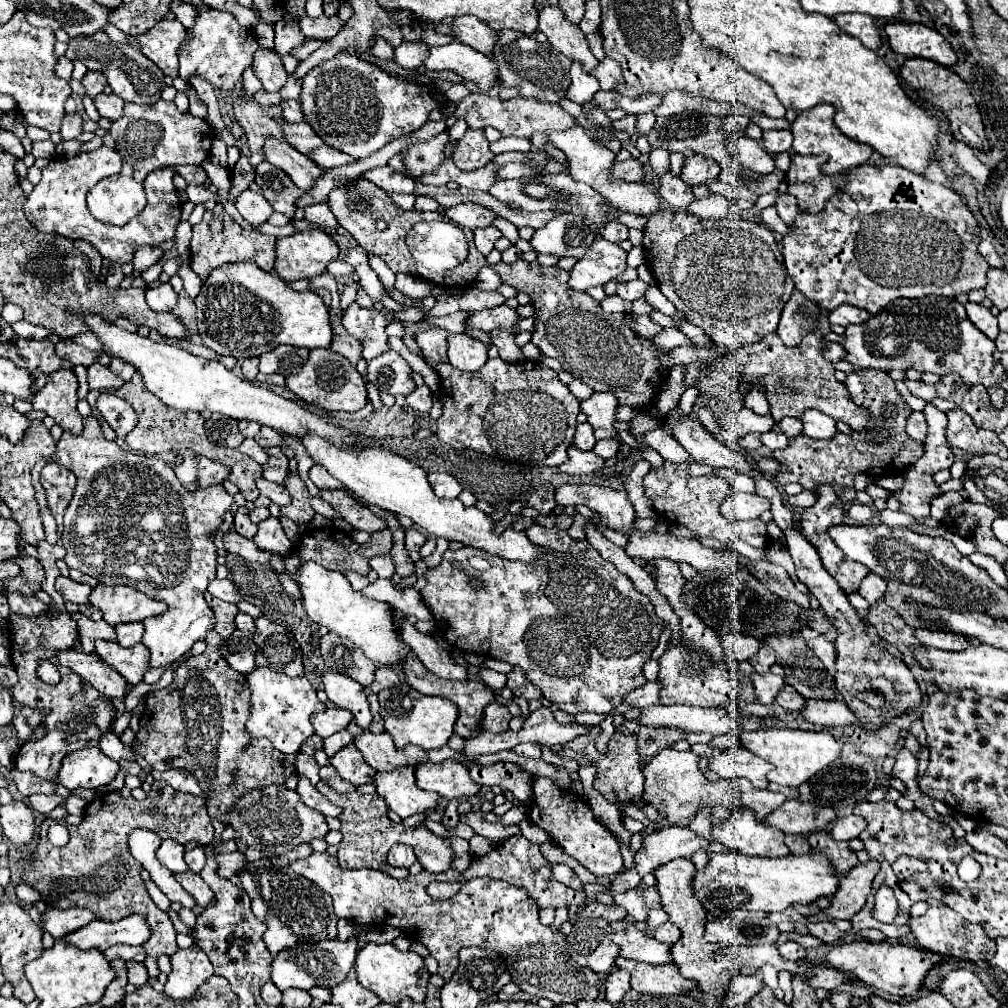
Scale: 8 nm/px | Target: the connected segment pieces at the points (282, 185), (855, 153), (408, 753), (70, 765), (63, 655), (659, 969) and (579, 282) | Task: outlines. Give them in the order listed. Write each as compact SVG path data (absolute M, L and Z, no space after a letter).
M260 162L256 166L256 184L262 188L262 196L272 204L276 212L282 212L290 218L294 216L296 200L304 196L304 192L294 188L294 182L290 176L286 176L286 172L270 162Z
M818 104L810 110L804 110L798 114L798 118L792 122L792 134L794 134L794 144L792 148L796 150L796 154L828 154L828 162L822 164L822 172L826 176L834 176L834 174L840 174L848 168L854 168L854 166L860 166L864 162L870 160L872 156L872 148L862 144L862 142L854 142L850 140L848 136L844 136L836 126L834 126L834 114L836 114L836 108L832 104Z
M368 728L354 738L354 746L362 752L366 764L372 766L374 770L388 772L398 766L406 766L406 764L416 766L426 760L426 752L422 752L418 746L411 745L398 750L388 732L372 734Z
M84 748L70 752L58 770L56 784L68 790L100 788L112 782L118 774L118 762L108 758L100 748Z
M60 650L56 652L60 666L70 668L82 680L92 684L106 698L124 698L126 680L118 678L114 670L110 670L98 656L84 654L80 650Z
M622 956L616 958L616 968L622 968L630 974L632 990L642 994L682 994L688 988L696 988L694 980L684 978L678 972L676 964L660 964L652 966L646 962L626 960Z
M604 238L594 240L590 252L586 252L586 256L572 268L568 286L578 292L604 286L626 270L626 256L628 254L616 242L608 242Z

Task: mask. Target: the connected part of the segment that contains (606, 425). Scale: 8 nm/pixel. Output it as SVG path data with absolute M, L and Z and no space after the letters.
M594 392L588 400L580 402L580 410L588 416L588 422L594 428L594 436L598 440L602 438L616 438L614 430L614 408L618 406L618 400L610 392Z

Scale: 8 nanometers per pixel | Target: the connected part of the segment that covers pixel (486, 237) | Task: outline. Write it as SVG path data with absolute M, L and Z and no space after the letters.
M490 226L490 228L478 228L474 230L474 244L476 244L476 250L480 254L490 254L492 248L494 248L494 242L500 238L500 230L496 226Z

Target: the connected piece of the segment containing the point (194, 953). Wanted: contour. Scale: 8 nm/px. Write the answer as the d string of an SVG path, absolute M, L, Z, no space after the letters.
M190 946L186 950L178 950L172 956L172 972L168 974L164 992L174 1000L188 998L212 974L214 974L212 964L210 964L206 952L202 952L202 948Z

